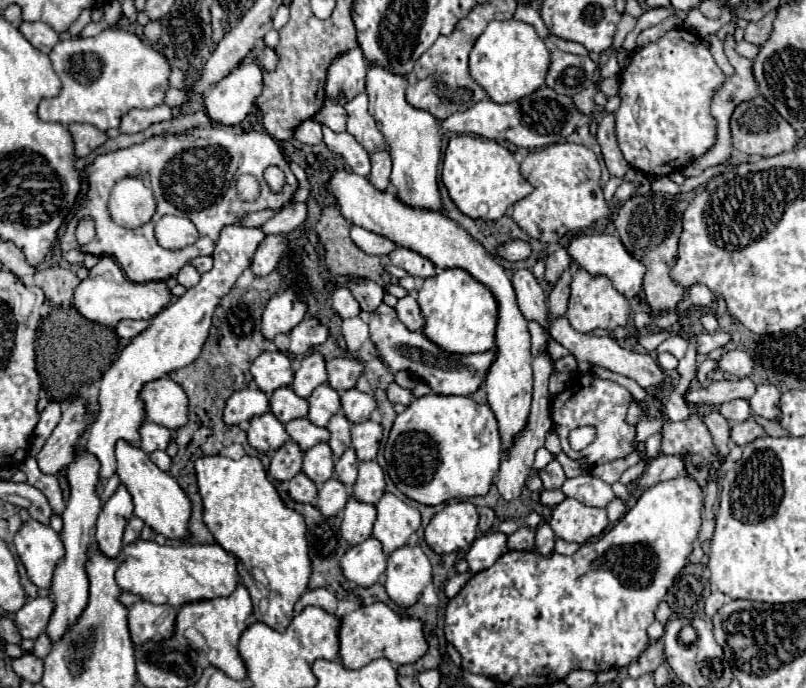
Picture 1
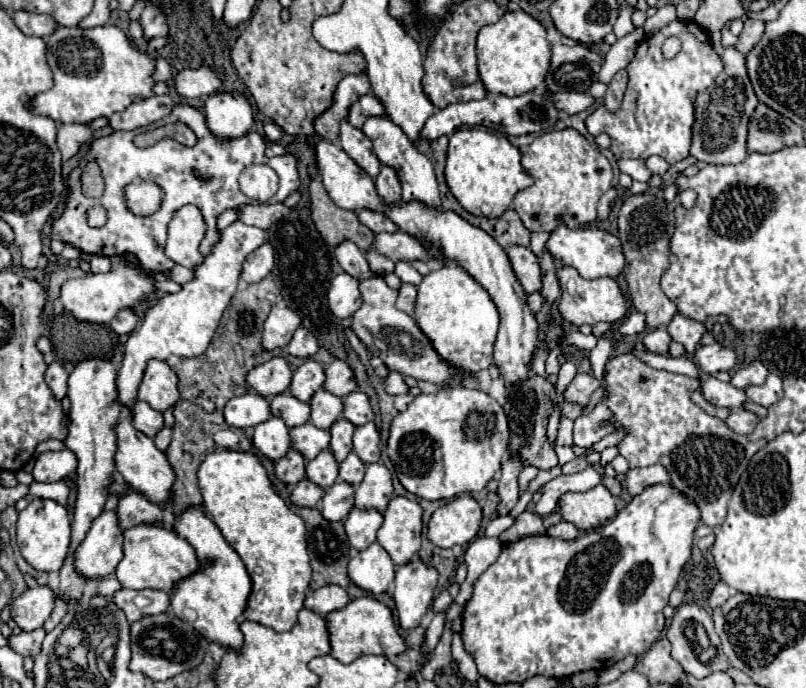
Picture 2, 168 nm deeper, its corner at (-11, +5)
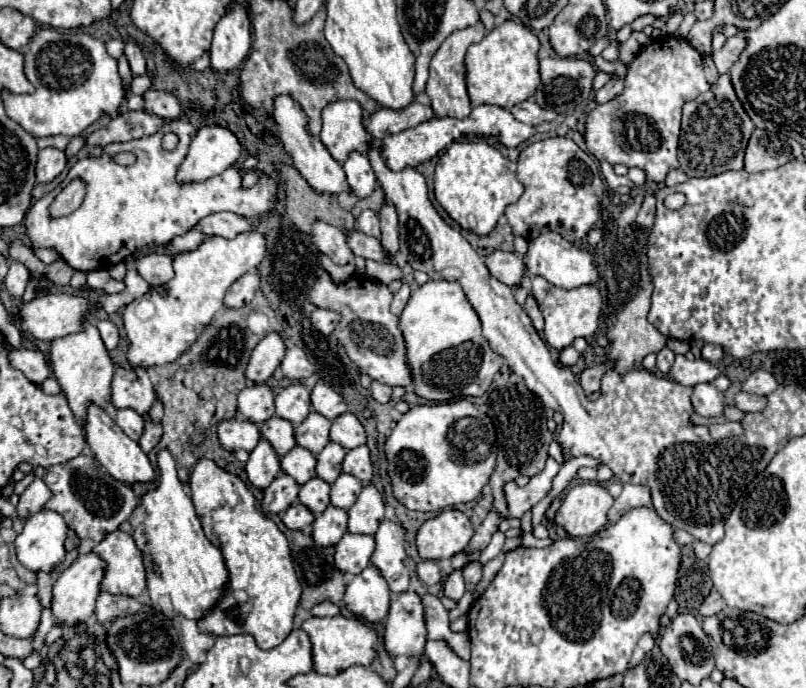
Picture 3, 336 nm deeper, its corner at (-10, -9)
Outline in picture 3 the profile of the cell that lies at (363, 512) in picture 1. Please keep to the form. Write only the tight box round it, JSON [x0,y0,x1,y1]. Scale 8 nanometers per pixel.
[333,532,375,574]

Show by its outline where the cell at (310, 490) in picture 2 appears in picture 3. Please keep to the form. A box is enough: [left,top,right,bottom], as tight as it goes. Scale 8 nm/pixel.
[281,502,313,530]

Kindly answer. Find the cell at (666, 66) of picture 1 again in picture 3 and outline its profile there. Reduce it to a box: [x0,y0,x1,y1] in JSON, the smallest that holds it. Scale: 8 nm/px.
[585,36,711,184]

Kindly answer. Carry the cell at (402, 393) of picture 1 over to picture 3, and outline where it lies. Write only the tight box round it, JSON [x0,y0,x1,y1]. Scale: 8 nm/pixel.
[371,382,391,402]

